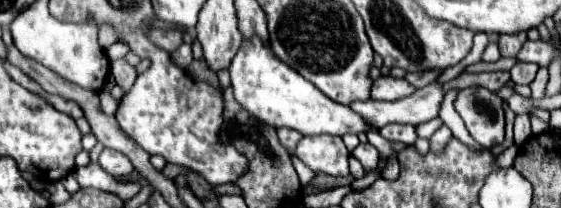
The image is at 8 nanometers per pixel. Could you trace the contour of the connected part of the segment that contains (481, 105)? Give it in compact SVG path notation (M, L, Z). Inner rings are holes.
M468 87L468 89L458 91L458 95L456 95L454 107L456 107L458 115L466 123L468 133L486 149L492 149L494 145L504 141L504 109L502 109L502 103L504 101L494 91L490 91L486 87Z

